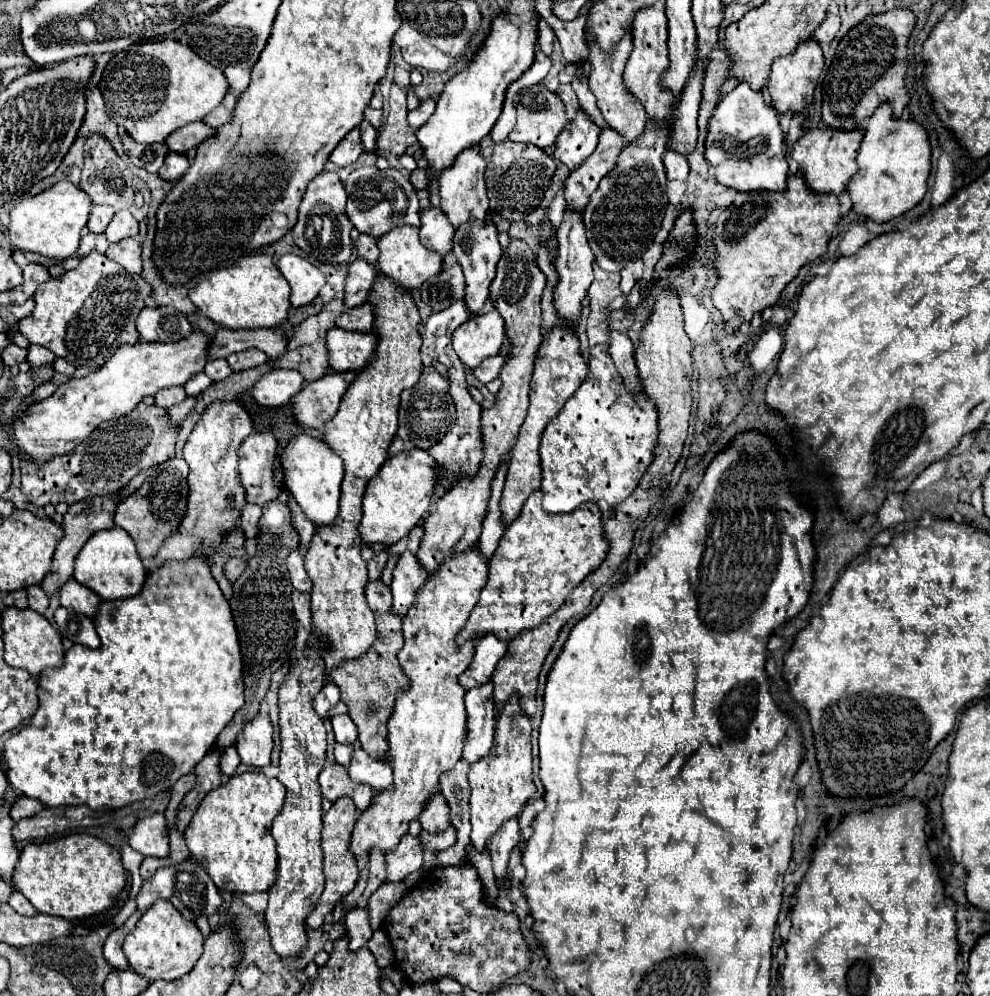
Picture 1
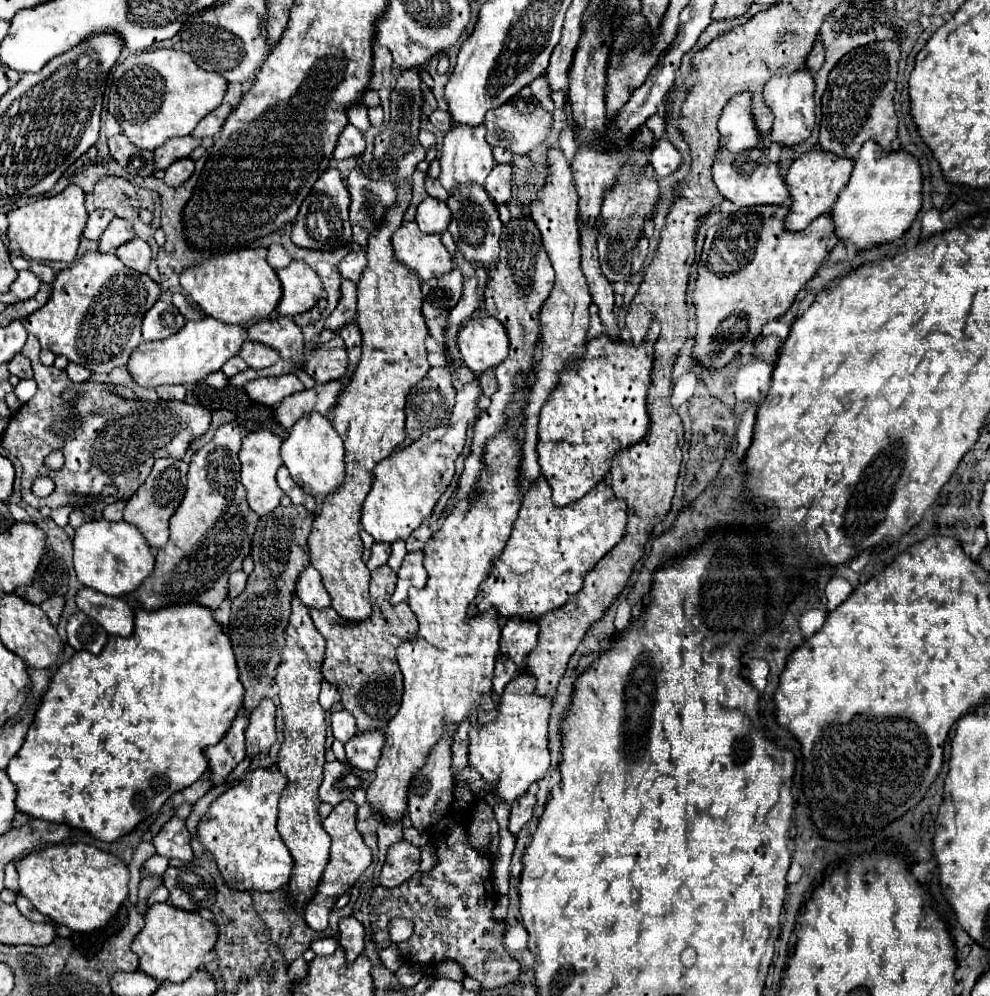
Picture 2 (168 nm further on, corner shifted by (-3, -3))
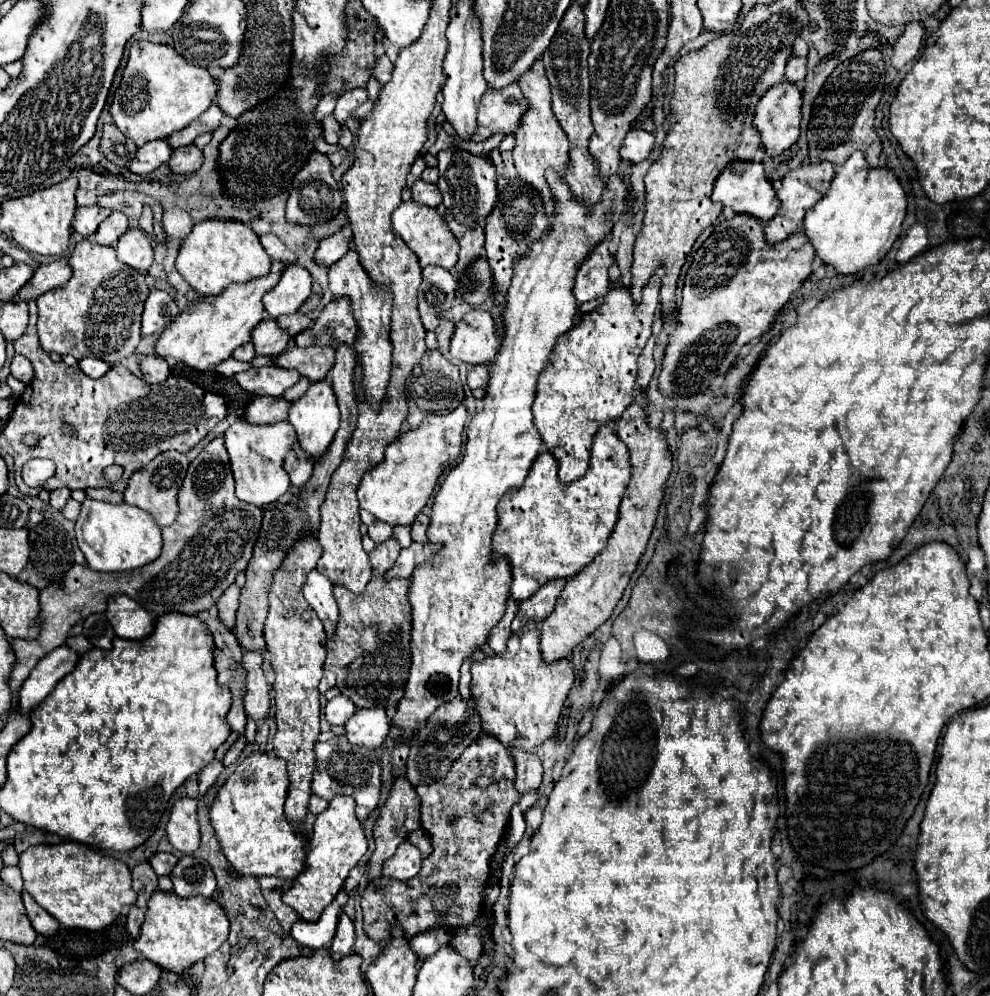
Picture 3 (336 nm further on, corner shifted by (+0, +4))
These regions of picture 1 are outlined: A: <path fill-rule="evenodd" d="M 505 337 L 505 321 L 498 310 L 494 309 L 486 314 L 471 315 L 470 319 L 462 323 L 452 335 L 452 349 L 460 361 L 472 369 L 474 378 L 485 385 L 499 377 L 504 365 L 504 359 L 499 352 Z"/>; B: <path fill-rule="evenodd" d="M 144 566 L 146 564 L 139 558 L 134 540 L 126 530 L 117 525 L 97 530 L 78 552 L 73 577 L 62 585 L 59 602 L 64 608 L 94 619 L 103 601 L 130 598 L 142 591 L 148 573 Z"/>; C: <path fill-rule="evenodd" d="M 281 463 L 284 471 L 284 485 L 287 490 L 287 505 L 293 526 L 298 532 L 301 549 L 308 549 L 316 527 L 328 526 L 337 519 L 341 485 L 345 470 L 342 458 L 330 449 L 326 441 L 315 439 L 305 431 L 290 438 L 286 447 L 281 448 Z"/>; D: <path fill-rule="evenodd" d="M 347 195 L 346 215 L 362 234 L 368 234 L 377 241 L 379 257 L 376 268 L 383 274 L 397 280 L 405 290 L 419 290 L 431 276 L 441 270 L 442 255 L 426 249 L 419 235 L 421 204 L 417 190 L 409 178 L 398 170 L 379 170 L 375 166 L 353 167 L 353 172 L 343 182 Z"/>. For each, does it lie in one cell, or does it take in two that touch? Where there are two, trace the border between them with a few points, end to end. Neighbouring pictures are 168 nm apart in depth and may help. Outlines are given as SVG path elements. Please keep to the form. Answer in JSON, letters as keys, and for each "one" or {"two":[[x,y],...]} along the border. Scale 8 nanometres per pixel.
{"A":{"two":[[498,353],[489,355],[472,369]]},"B":{"two":[[72,577],[89,587],[102,601]]},"C":{"two":[[287,490],[294,498],[297,506],[315,527]]},"D":{"two":[[418,227],[410,224],[392,227],[376,240]]}}

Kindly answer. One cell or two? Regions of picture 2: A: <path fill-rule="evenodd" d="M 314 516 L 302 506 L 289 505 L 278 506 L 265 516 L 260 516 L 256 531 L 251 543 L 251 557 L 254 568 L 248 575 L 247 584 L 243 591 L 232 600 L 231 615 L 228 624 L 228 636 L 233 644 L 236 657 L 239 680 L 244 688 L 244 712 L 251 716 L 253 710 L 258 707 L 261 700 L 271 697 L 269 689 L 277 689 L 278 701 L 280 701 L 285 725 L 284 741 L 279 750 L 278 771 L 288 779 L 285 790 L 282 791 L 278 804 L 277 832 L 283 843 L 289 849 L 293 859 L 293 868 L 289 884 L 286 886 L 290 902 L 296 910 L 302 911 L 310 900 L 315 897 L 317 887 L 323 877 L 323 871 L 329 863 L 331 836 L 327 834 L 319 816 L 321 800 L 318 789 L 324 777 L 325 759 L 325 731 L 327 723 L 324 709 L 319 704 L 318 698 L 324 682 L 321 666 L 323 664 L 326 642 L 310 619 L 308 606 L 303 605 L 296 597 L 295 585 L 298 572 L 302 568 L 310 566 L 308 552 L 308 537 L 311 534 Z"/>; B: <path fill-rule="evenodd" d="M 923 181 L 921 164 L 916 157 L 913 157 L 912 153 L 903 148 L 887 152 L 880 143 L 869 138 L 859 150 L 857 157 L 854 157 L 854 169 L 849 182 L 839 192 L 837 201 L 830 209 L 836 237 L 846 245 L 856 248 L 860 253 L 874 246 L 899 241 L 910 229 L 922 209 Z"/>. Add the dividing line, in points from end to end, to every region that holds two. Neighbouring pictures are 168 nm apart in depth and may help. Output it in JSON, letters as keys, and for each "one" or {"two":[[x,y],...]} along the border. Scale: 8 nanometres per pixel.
{"A":{"two":[[295,596],[284,630],[284,645],[280,650],[280,661],[274,675],[275,686]]},"B":"one"}

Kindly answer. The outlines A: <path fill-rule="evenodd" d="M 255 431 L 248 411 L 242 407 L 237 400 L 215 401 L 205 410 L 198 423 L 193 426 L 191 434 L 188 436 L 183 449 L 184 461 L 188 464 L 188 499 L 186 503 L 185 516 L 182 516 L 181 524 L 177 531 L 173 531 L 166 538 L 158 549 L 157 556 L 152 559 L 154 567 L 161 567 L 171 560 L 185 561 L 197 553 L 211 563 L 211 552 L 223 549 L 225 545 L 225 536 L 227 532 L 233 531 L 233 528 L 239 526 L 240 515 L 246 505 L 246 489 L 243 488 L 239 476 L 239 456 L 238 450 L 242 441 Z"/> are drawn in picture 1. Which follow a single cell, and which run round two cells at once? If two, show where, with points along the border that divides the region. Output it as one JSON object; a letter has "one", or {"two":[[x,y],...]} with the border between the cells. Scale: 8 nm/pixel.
{"A":"one"}

